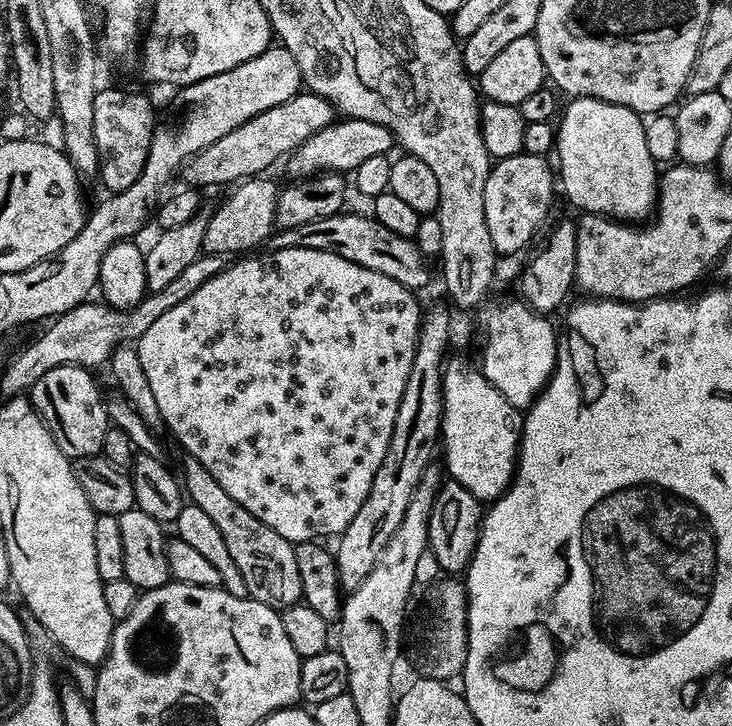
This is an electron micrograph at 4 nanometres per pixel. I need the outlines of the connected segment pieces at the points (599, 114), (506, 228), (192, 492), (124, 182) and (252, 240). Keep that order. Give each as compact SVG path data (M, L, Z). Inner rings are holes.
M578 96L567 103L559 117L554 145L555 155L560 155L558 184L562 192L568 195L574 207L581 208L581 213L606 216L621 222L647 221L657 207L658 165L650 158L650 150L646 146L645 121L641 113L589 96Z
M522 151L517 156L495 161L488 169L486 178L486 227L490 229L490 242L501 256L520 252L536 236L540 223L548 216L552 195L558 192L554 168L543 156L531 156Z
M185 455L184 476L182 472L182 484L186 489L186 496L191 503L202 506L203 512L218 526L222 539L230 549L238 570L242 570L242 578L246 578L246 590L251 599L262 602L266 606L283 610L301 603L302 600L302 578L298 578L298 558L296 549L290 541L282 538L282 534L274 534L266 522L258 522L246 506L238 506L218 482L198 462L198 458Z
M101 87L94 98L94 142L100 155L98 180L108 187L109 193L126 190L138 182L142 166L150 154L150 138L158 123L158 112L140 92L127 92L124 88Z
M248 178L237 183L231 189L228 198L220 209L207 217L204 225L203 251L209 256L235 257L237 254L248 254L251 248L267 241L276 228L276 198L278 184L268 178Z

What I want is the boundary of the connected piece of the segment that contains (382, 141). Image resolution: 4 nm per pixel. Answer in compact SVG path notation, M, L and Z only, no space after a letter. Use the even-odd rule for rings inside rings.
M340 118L330 126L318 130L318 134L306 138L306 142L302 142L302 146L298 146L287 157L286 165L288 164L288 172L292 175L291 179L303 182L309 176L318 176L322 172L355 173L362 162L388 156L391 148L394 148L394 137L390 130L386 130L386 126L378 126L378 122Z

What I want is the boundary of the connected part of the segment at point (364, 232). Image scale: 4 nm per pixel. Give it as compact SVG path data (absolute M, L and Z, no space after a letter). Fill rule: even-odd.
M337 214L330 218L318 218L318 222L306 222L306 226L279 229L271 237L270 244L277 248L309 248L310 250L326 250L346 258L350 262L358 262L358 266L366 266L366 270L374 270L378 274L386 274L386 278L394 278L402 286L413 290L428 280L429 261L420 253L415 239L394 234L394 230L386 230L371 215L344 216Z

